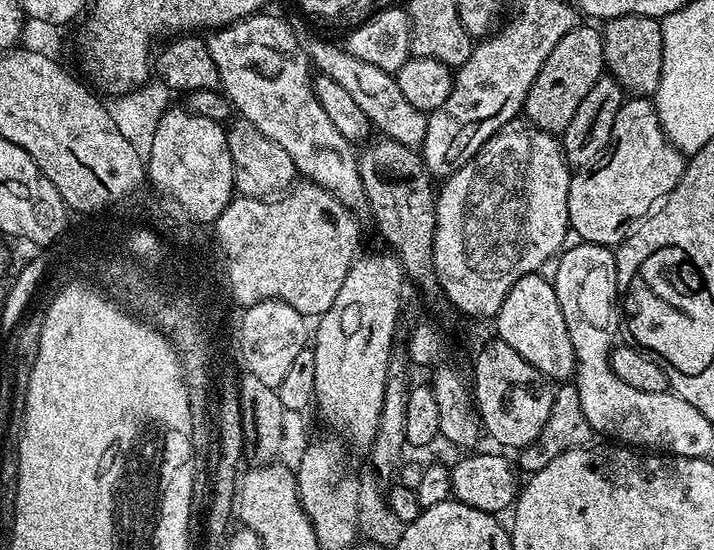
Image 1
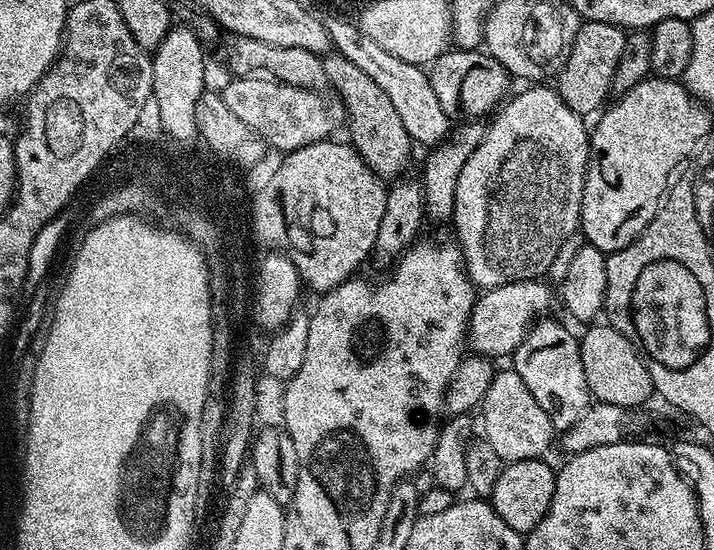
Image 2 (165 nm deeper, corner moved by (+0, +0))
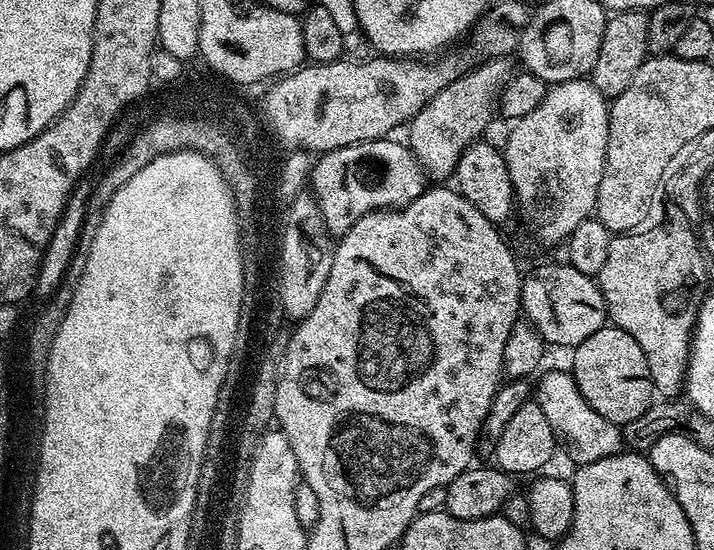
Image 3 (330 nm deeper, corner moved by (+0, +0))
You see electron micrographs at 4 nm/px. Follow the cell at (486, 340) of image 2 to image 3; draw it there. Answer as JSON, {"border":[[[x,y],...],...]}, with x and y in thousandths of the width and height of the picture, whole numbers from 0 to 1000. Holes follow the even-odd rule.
{"border":[[[762,480],[730,511],[730,565],[749,591],[766,627],[798,636],[850,587],[847,544],[836,511],[805,491],[800,480]]]}

